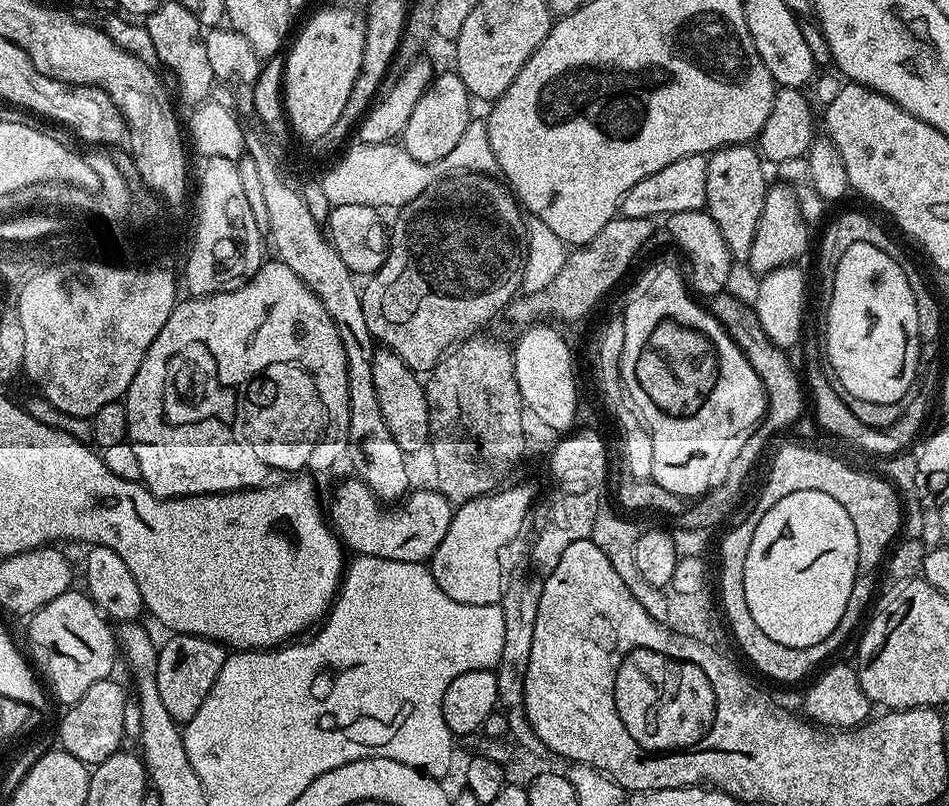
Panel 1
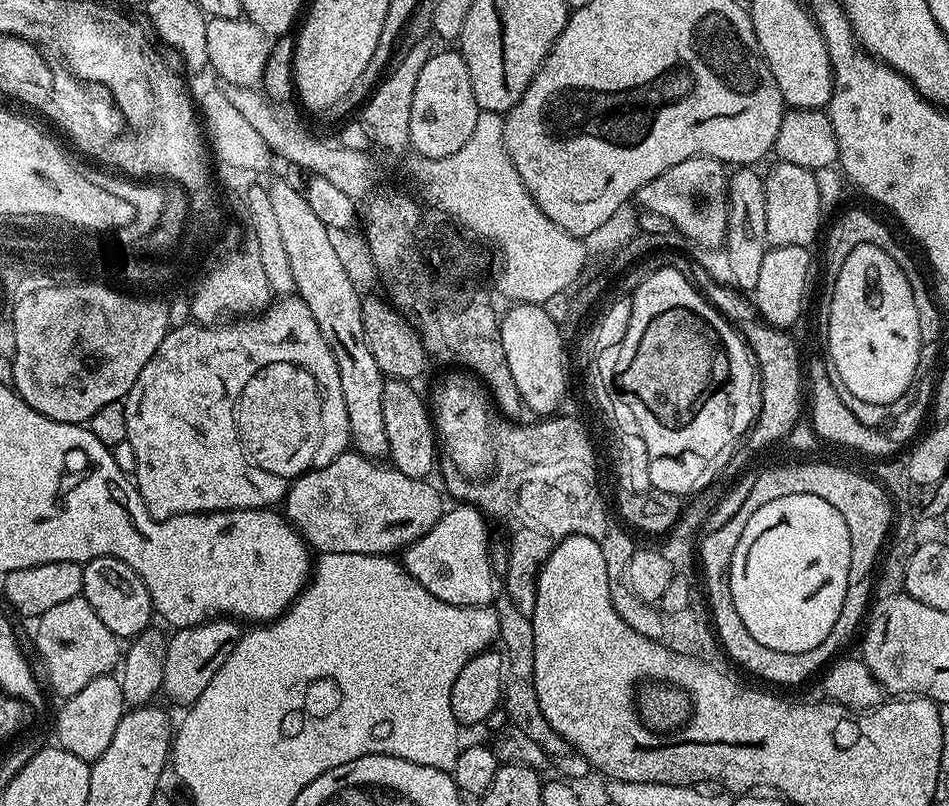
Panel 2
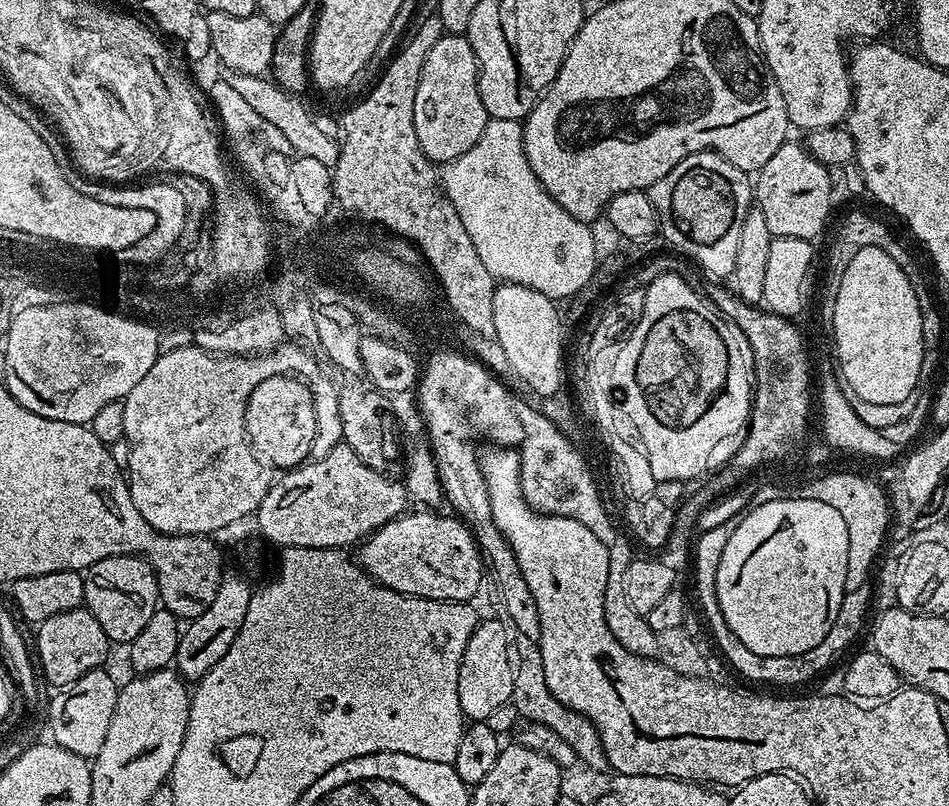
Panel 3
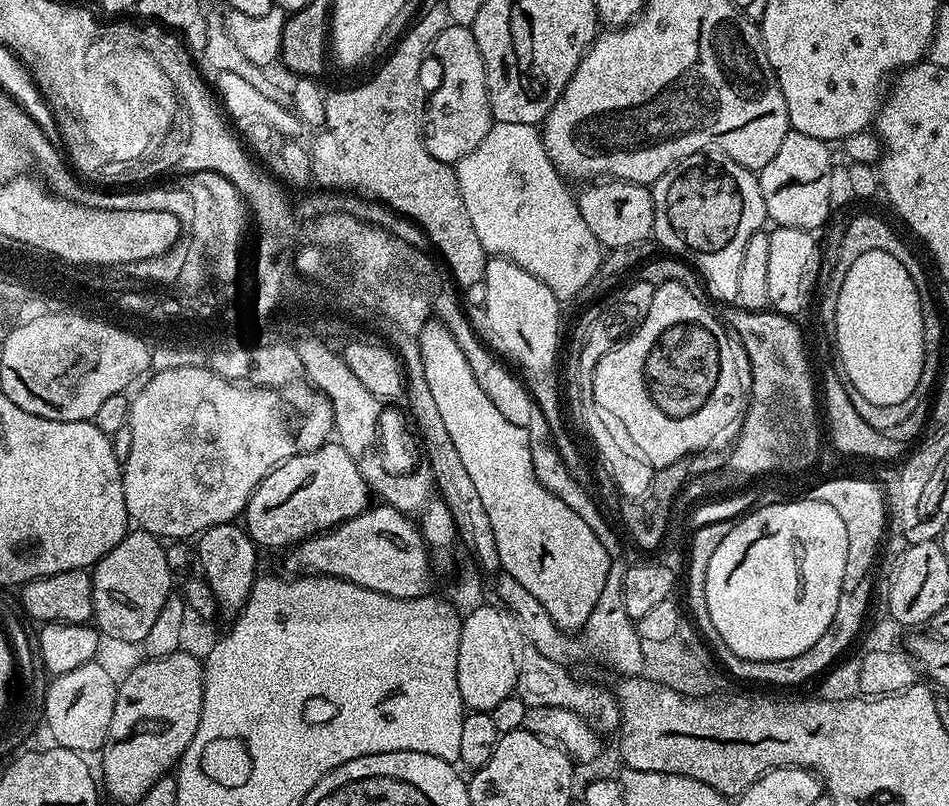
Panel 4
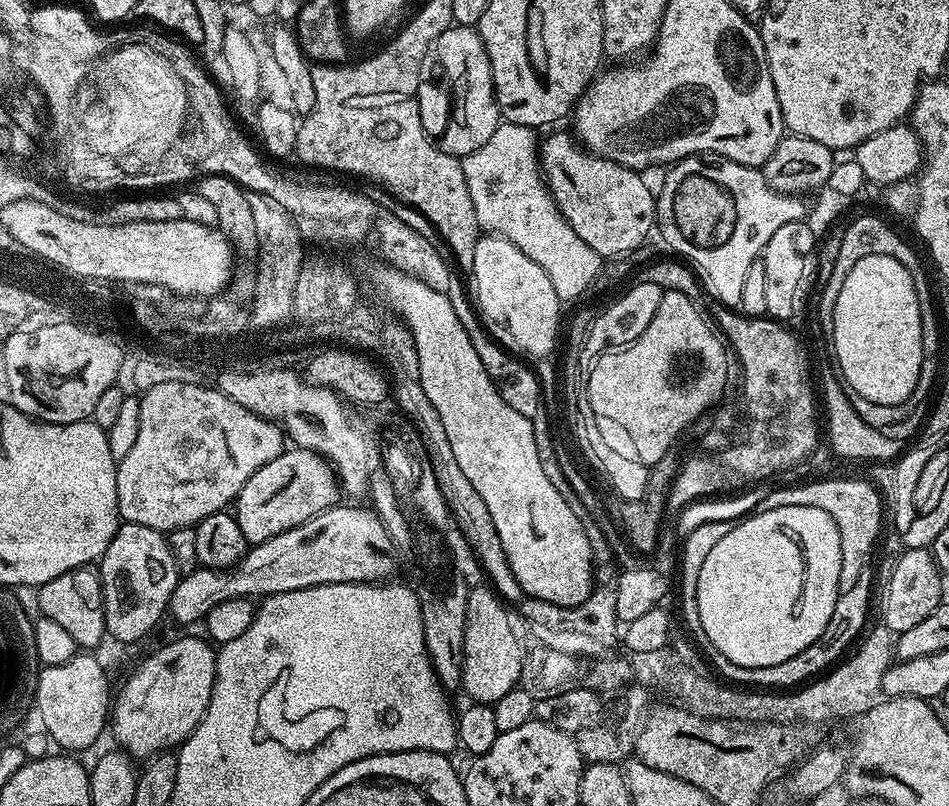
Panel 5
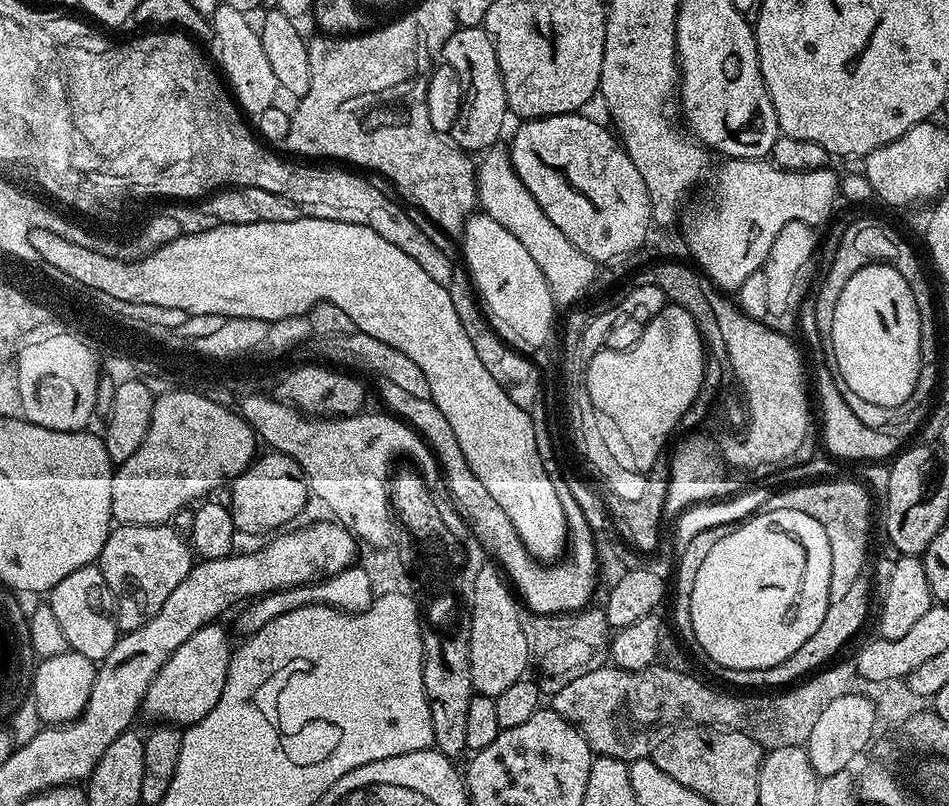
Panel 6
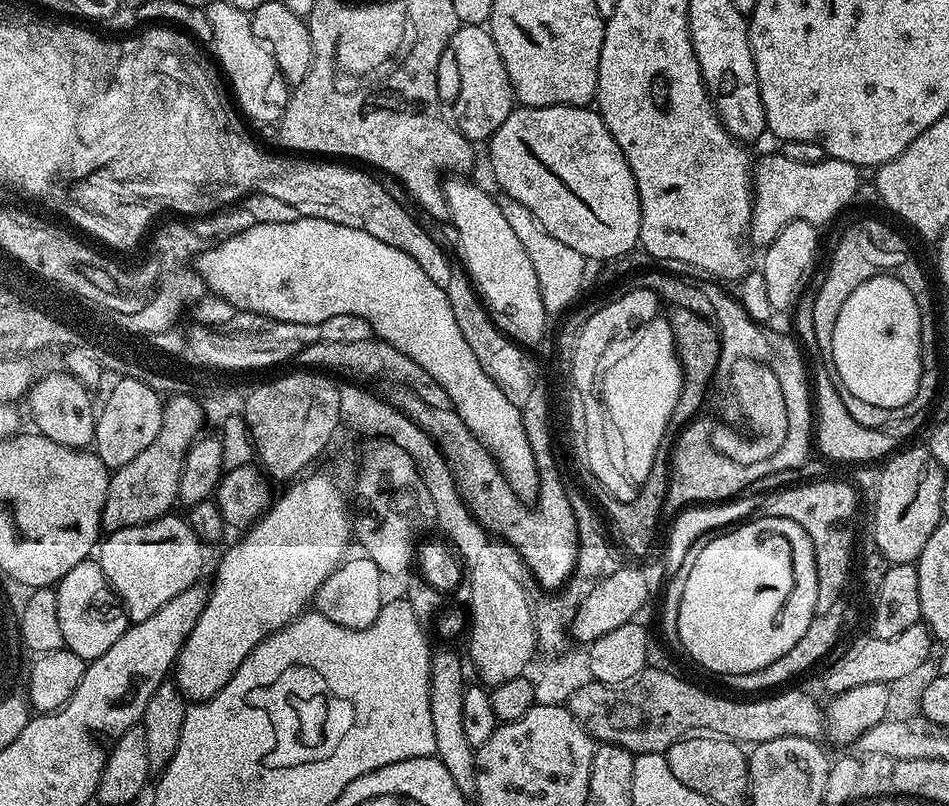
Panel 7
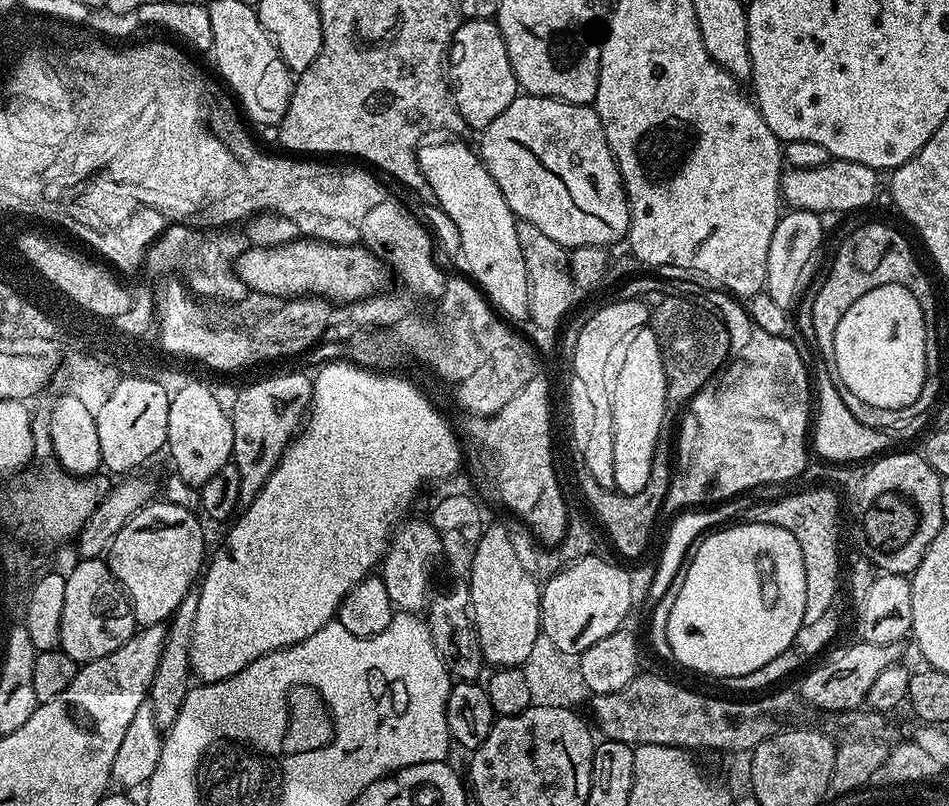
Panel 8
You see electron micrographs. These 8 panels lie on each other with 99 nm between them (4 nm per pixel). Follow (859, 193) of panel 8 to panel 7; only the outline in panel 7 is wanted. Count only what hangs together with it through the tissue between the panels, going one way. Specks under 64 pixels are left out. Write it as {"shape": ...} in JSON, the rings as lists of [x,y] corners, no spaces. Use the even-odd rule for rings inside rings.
{"shape":[[[783,154],[757,159],[754,164],[751,243],[767,246],[786,225],[795,220],[817,226],[830,223],[851,200],[857,199],[861,181],[861,169],[841,160],[825,158],[817,164],[807,164],[794,162],[794,158],[786,158]]]}

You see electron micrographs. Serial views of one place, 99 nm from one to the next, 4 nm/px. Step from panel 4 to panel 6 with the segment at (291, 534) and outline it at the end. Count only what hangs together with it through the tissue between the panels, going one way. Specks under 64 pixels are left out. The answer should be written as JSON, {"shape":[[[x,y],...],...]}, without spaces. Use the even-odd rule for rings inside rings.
{"shape":[[[272,450],[267,454],[269,456],[261,455],[253,460],[242,475],[231,481],[230,511],[237,533],[244,535],[245,532],[248,536],[275,533],[288,526],[283,524],[290,523],[310,501],[308,486],[299,464],[282,452]]]}

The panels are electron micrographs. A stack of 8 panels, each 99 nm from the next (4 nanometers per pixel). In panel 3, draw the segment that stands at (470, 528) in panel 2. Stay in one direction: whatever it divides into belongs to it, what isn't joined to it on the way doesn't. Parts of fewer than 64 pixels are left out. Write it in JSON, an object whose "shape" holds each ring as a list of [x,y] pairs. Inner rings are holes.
{"shape":[[[436,510],[412,511],[372,532],[359,545],[360,567],[377,584],[384,584],[390,590],[407,596],[427,600],[471,601],[484,576],[486,580],[486,564],[473,532],[455,515],[439,516],[441,513]]]}

